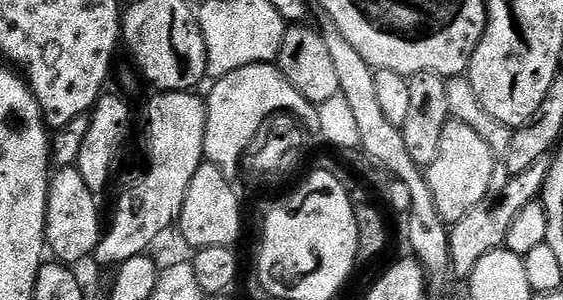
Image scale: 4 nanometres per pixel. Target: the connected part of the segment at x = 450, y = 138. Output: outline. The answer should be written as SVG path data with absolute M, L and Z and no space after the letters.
M449 121L445 125L445 129L441 133L441 146L437 148L437 157L433 161L433 165L425 168L429 193L433 195L437 213L441 215L444 223L453 225L457 221L461 221L461 217L465 217L465 213L469 213L469 209L473 209L473 205L477 205L492 194L491 182L495 179L495 163L497 167L497 156L493 153L493 149L489 149L489 145L485 145L485 140L475 130L469 129L469 125L454 121Z

